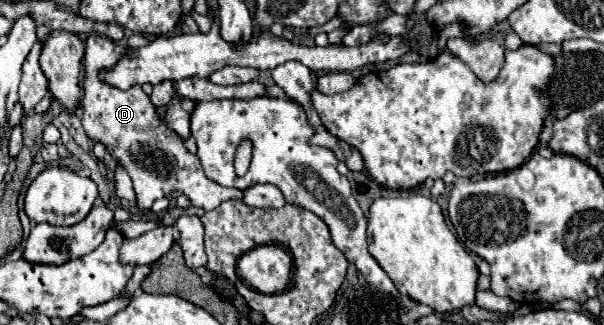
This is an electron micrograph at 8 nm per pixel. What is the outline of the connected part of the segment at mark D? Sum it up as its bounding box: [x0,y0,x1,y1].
[81,35,243,211]

